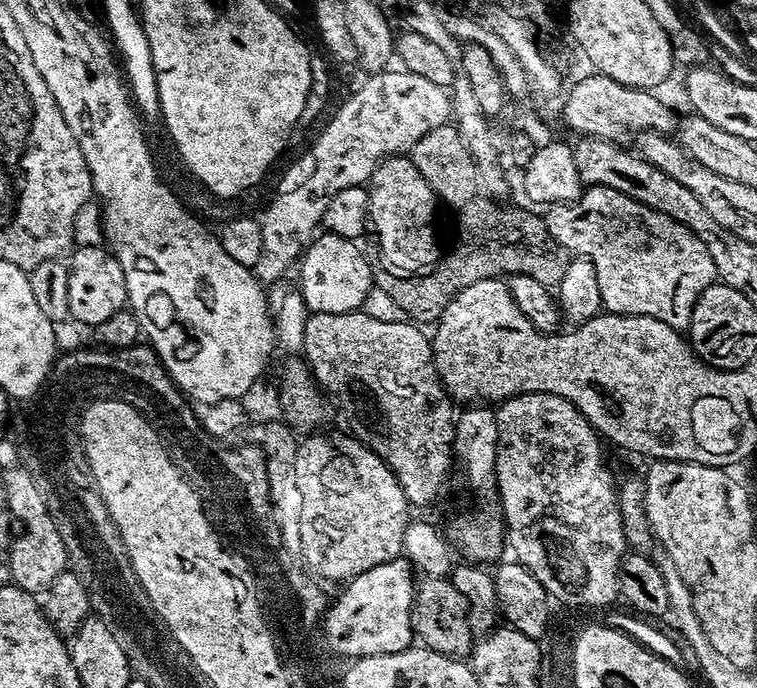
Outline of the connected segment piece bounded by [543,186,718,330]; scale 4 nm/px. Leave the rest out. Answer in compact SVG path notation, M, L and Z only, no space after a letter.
M588 186L583 189L583 192L576 200L565 204L553 204L547 209L547 212L548 216L545 215L543 217L544 224L550 230L550 234L555 240L564 247L564 251L569 254L575 254L577 257L584 257L588 262L593 264L594 270L597 271L598 288L601 290L601 302L607 311L617 312L623 316L649 316L650 318L658 318L658 322L666 322L666 326L677 330L684 330L687 329L689 322L692 320L694 302L698 302L702 290L706 290L710 285L717 283L716 267L706 250L706 246L685 224L679 224L676 220L671 220L664 212L642 206L642 202L634 202L634 198L626 198L626 194L618 194L618 190Z

